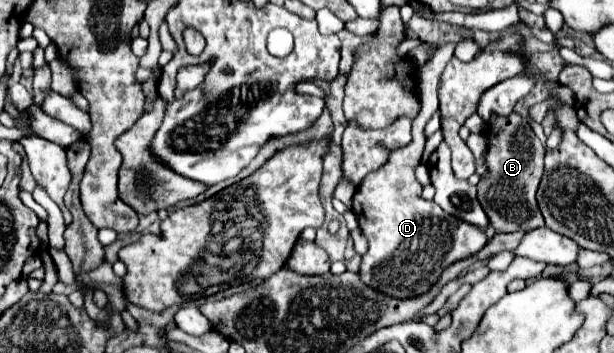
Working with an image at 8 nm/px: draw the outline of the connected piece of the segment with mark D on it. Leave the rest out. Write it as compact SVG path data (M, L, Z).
M455 43L441 45L433 59L419 69L419 97L421 111L413 119L413 139L409 145L393 149L389 153L389 161L385 167L369 173L353 195L353 209L357 211L359 227L369 241L369 251L361 259L359 275L361 281L375 291L381 291L389 297L411 299L417 295L429 293L429 289L441 279L441 273L455 261L467 259L483 249L487 243L485 233L477 227L459 221L447 215L433 201L425 201L421 197L421 183L415 179L415 165L421 161L423 145L425 145L425 125L433 117L439 107L437 87L439 77L453 57Z

